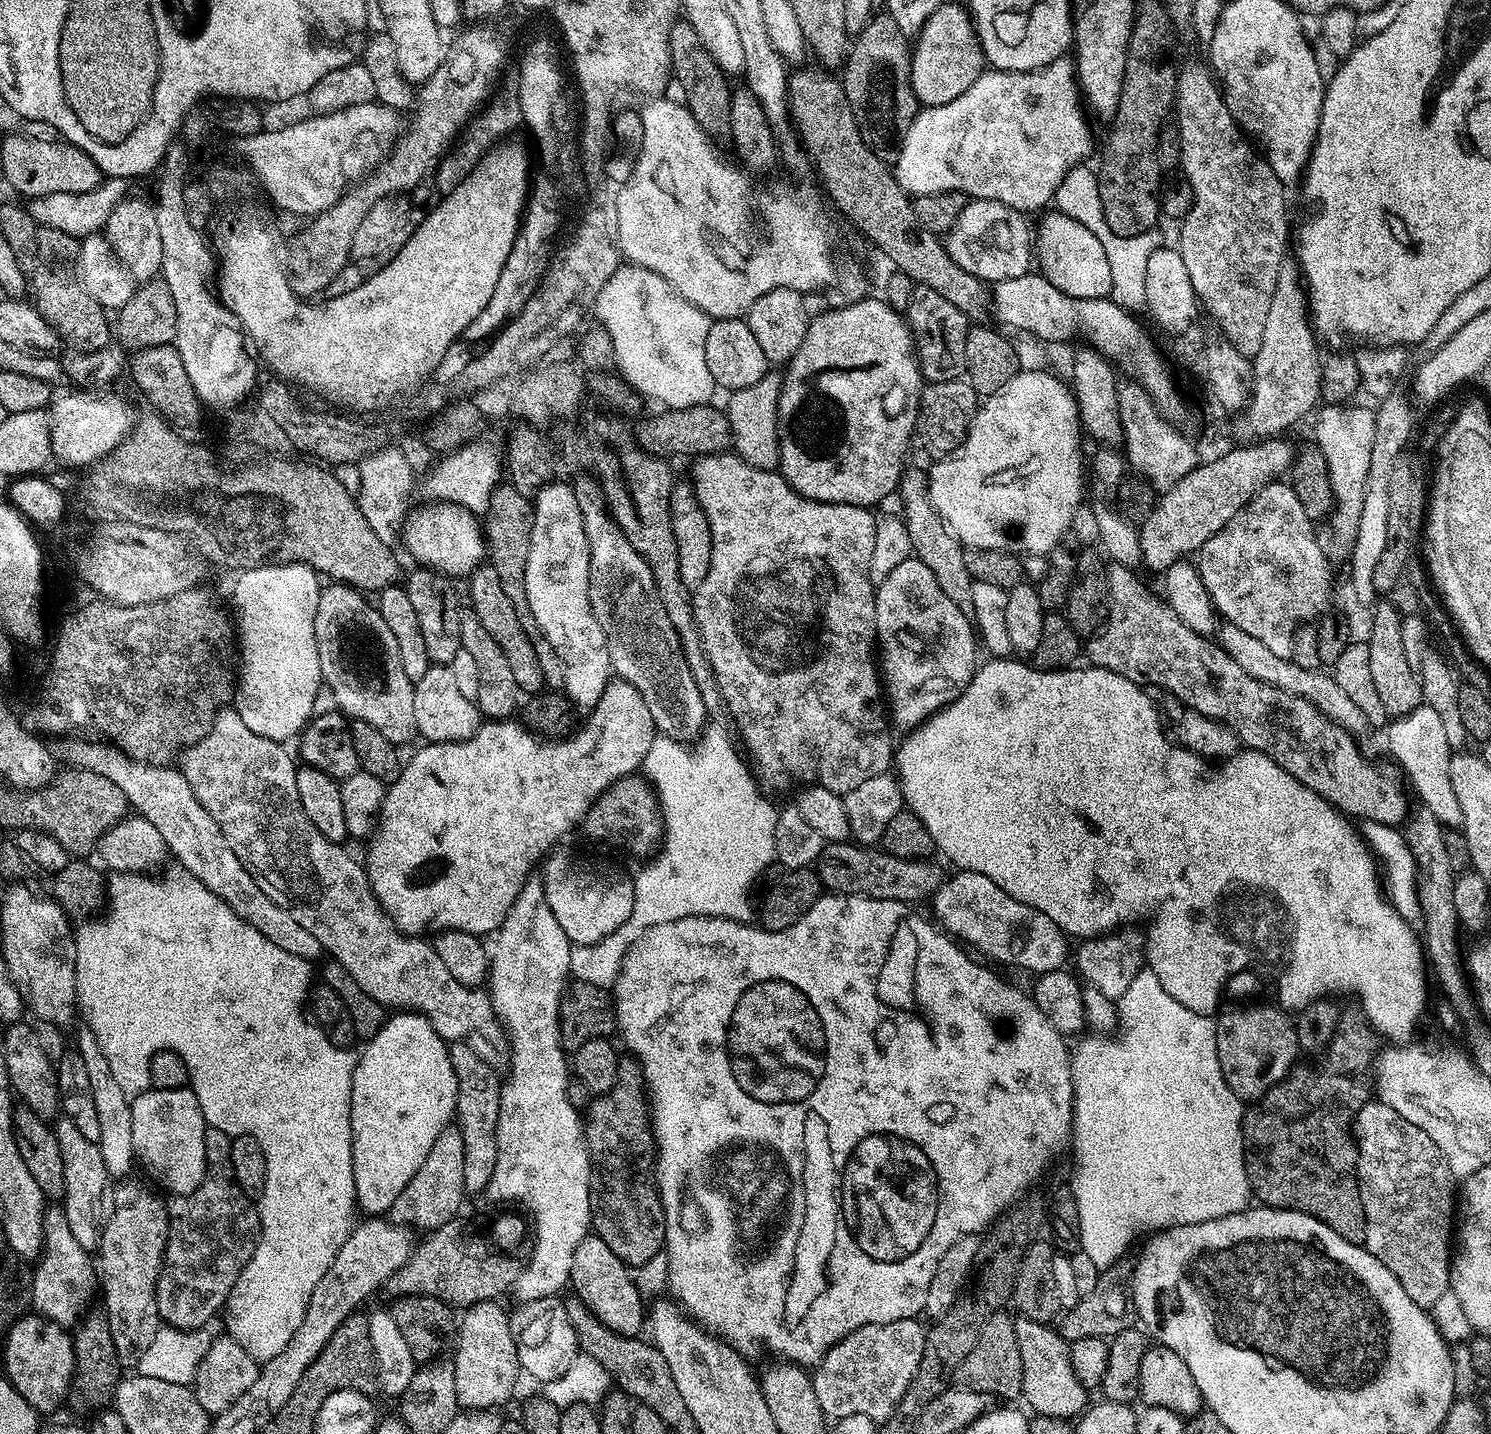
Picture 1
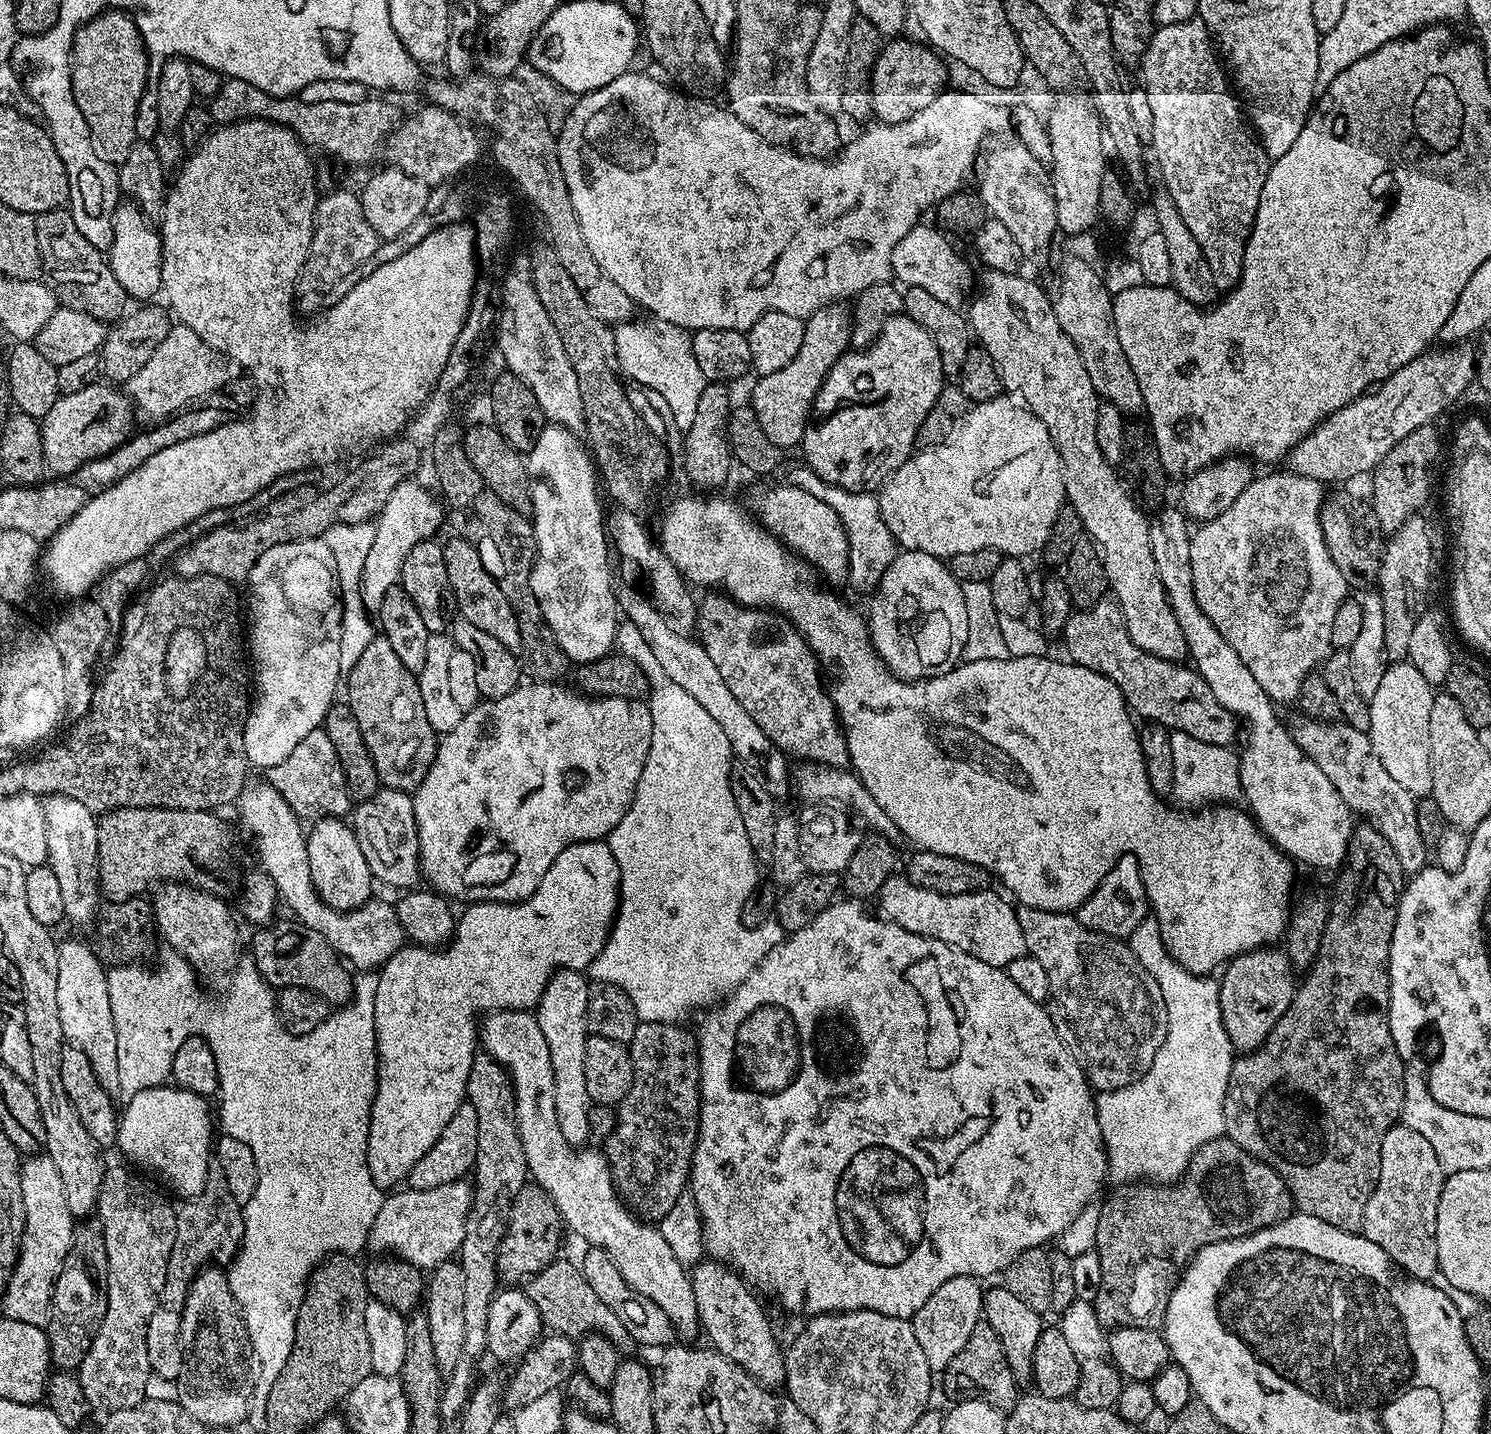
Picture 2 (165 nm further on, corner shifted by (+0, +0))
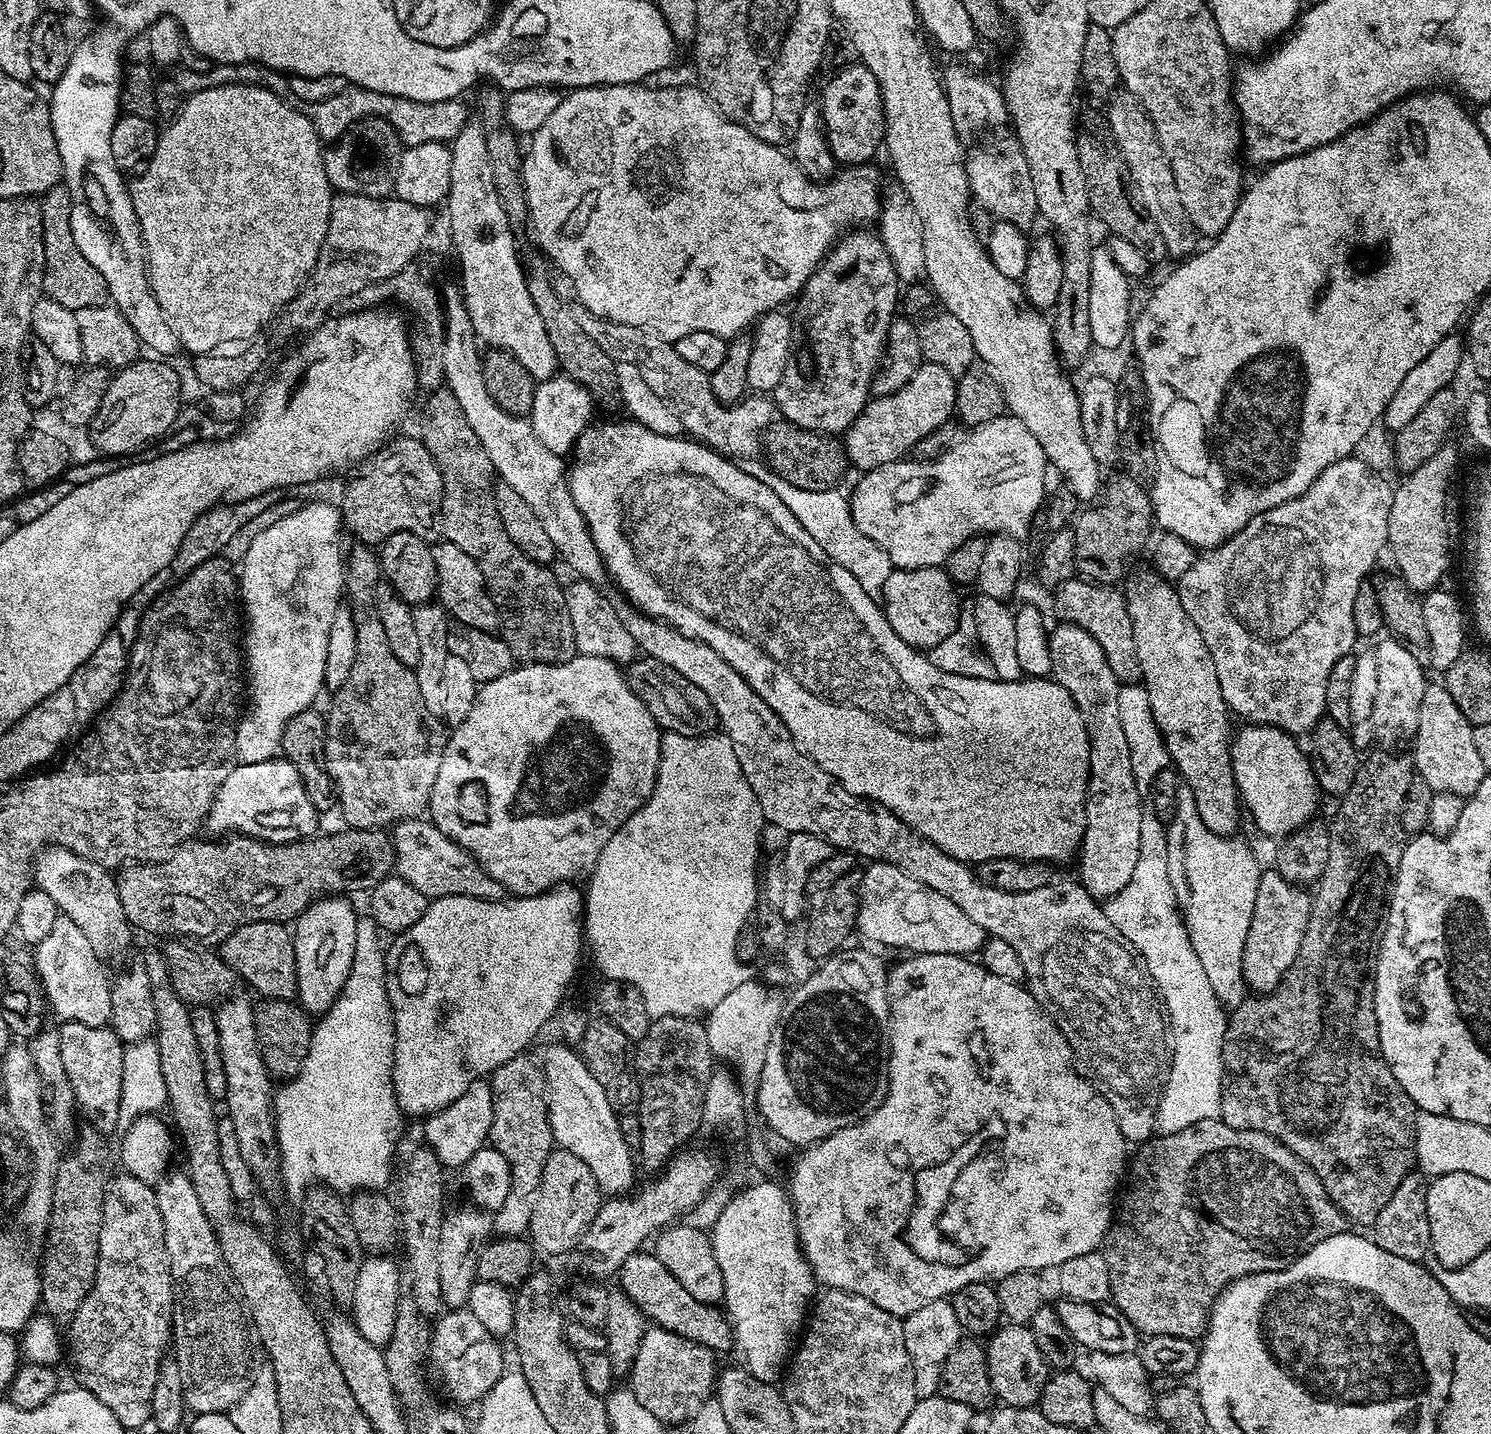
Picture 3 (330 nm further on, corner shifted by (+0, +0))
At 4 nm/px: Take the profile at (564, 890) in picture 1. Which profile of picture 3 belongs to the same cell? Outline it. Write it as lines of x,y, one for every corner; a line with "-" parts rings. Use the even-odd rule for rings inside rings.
569,882
537,896
501,900
438,897
414,926
387,945
384,987
396,1031
392,1081
401,1112
427,1118
450,1106
454,1098
462,1098
470,1082
521,1055
548,1019
557,1015
580,966
580,948
582,952
585,943
584,892
576,887

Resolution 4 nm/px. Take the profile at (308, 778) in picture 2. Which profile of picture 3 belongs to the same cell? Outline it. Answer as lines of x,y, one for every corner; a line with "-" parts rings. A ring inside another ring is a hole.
273,758
266,762
237,763
226,774
226,782
218,790
212,808
206,817
206,828
216,832
212,834
228,834
233,830
244,830
247,824
257,824
260,828
293,828
296,834
312,834
316,828
316,808
312,805
312,796
300,777
295,763
287,758

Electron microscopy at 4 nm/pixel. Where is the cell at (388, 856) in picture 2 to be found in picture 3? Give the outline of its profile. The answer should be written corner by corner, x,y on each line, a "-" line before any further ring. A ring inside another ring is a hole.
425,817
400,820
391,825
390,835
396,851
395,875
409,882
429,900
438,897
470,896
479,900
501,900
506,889
477,863
472,853
458,847

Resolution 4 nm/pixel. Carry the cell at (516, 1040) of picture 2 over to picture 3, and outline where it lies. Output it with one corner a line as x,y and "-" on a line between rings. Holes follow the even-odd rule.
567,1043
548,1044
538,1055
540,1069
544,1071
544,1081
548,1091
548,1117
550,1118
550,1130
552,1139
559,1147
565,1148
570,1154
582,1158
586,1166
590,1166
590,1177
598,1182
601,1193
604,1194
628,1194
633,1191
632,1183
636,1180
636,1168
633,1149
629,1148
619,1129
617,1109
606,1098
606,1090
590,1074
584,1057
575,1047

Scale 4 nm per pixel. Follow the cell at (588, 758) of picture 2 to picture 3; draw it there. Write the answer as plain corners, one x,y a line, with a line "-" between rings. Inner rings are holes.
577,654
570,662
561,664
525,664
513,667
512,671
479,685
474,706
462,723
451,729
444,741
442,766
438,766
438,778
434,778
434,790
430,805
430,820
442,834
453,840
458,847
474,855
477,863
488,872
513,897
537,896
549,892
558,884
579,881
587,877
602,854
602,846
614,838
614,834
650,798
658,778
660,765
660,738
662,729
646,706
630,690
627,675
621,665
602,657

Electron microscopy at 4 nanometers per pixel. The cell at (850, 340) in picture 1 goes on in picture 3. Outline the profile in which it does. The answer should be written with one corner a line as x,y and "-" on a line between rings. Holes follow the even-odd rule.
924,362
913,377
897,392
885,396
872,396
854,418
852,425
842,434
844,455
849,465
860,468
861,473
886,466
895,460
903,460
912,447
930,430
949,423
956,410
957,377
946,374
942,366

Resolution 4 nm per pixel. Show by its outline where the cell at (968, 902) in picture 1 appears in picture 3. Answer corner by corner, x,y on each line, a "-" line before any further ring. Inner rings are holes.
872,862
860,876
860,909
856,915
857,933
888,948
905,948
908,954
954,954
971,957
984,945
986,933
978,922
962,914
946,894
930,890
910,878
898,866

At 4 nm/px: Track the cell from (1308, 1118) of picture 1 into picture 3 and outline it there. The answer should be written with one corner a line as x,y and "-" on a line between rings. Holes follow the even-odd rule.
1372,750
1361,759
1360,768
1356,771
1354,782
1348,793
1339,797
1340,809
1336,812
1336,824
1328,824
1330,834
1330,858
1326,862
1326,870
1318,882
1312,896
1312,909
1308,915
1308,929
1302,934
1302,946
1298,946
1298,954
1286,970
1282,982
1273,992
1252,994
1245,998
1240,1005
1231,1009
1228,1016
1228,1029
1222,1042
1222,1062
1224,1063
1224,1077
1220,1083
1220,1114
1219,1119
1226,1122
1226,1126
1238,1130
1258,1130
1282,1142
1306,1166
1318,1174
1326,1194
1342,1210
1353,1225
1375,1225
1378,1214
1382,1214
1386,1202
1394,1198
1394,1190
1413,1171
1416,1164
1416,1103
1398,1086
1398,1078
1390,1070
1386,1058
1380,1049
1380,1035
1376,1021
1376,977
1374,965
1376,956
1380,952
1380,935
1384,932
1384,922
1388,915
1388,901
1392,898
1392,885
1396,882
1396,868
1402,862
1402,854
1406,843
1406,834
1402,830
1402,798
1406,798
1406,790
1410,786
1414,775
1414,764
1407,755
1399,756
1396,750
1376,752

